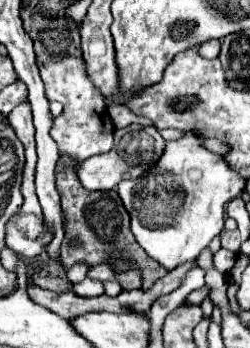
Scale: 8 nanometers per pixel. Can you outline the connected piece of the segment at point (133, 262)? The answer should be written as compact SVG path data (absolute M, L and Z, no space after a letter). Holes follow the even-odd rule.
M65 171L57 177L57 189L61 195L61 207L65 213L65 241L61 247L61 261L63 267L73 267L75 261L79 263L87 263L89 267L93 265L109 265L115 271L131 271L131 269L139 269L141 273L141 281L143 281L143 289L149 289L157 279L165 277L165 269L161 269L161 265L155 259L149 259L149 255L145 255L145 249L133 239L131 233L131 219L129 213L123 207L123 201L119 199L117 191L85 191L85 187L81 185L81 181L77 179L75 171ZM71 235L77 235L81 239L81 247L79 249L71 249L69 247L69 239Z

